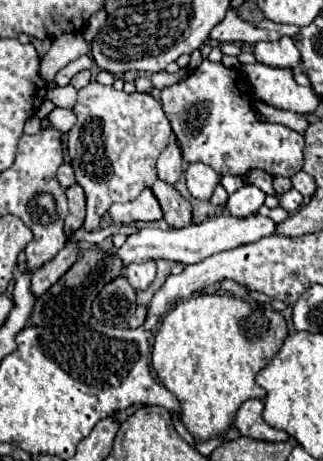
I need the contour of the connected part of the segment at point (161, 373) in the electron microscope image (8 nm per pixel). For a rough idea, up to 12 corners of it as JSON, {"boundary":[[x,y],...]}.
{"boundary":[[199,294],[165,314],[151,366],[195,442],[223,438],[289,330]]}

